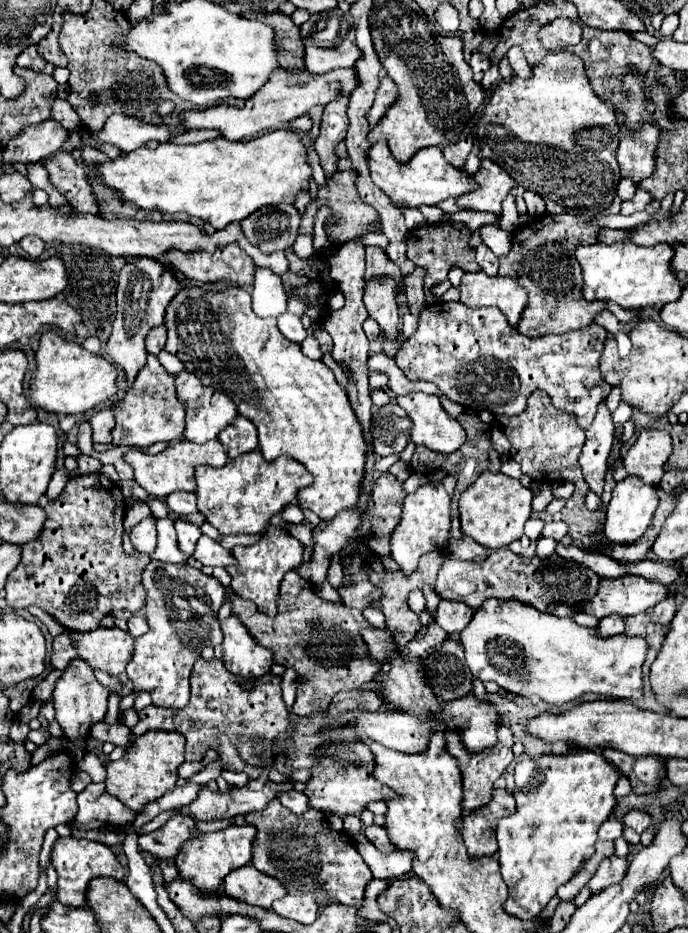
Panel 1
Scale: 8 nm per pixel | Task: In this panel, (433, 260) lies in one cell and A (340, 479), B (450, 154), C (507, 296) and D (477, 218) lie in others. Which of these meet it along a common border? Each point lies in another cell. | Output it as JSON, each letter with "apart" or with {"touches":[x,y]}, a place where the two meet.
{"A":"apart","B":"apart","C":{"touches":[472,272]},"D":{"touches":[460,223]}}

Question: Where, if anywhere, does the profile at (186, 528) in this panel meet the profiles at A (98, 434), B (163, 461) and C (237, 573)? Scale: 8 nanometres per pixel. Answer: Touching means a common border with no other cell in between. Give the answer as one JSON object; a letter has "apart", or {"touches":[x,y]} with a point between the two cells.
{"A":"apart","B":"apart","C":"apart"}

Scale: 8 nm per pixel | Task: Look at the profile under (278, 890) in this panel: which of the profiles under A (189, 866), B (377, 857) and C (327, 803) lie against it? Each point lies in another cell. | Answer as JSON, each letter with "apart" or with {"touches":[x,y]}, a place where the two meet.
{"A":{"touches":[231,870]},"B":"apart","C":"apart"}

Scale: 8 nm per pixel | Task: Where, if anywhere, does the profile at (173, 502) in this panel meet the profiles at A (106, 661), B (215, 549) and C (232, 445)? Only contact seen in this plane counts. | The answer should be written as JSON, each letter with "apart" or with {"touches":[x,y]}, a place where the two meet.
{"A":"apart","B":"apart","C":"apart"}

